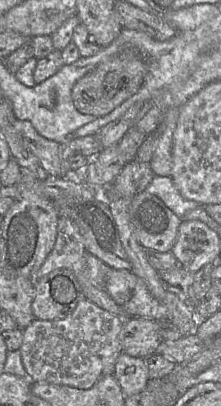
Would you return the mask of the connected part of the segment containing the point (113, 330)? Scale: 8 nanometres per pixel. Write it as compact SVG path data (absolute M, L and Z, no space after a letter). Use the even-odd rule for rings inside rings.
M88 299L78 302L75 309L61 320L34 319L23 330L20 347L22 364L30 382L65 385L78 389L90 389L103 376L114 374L115 363L122 353L121 331L124 319L100 307Z

